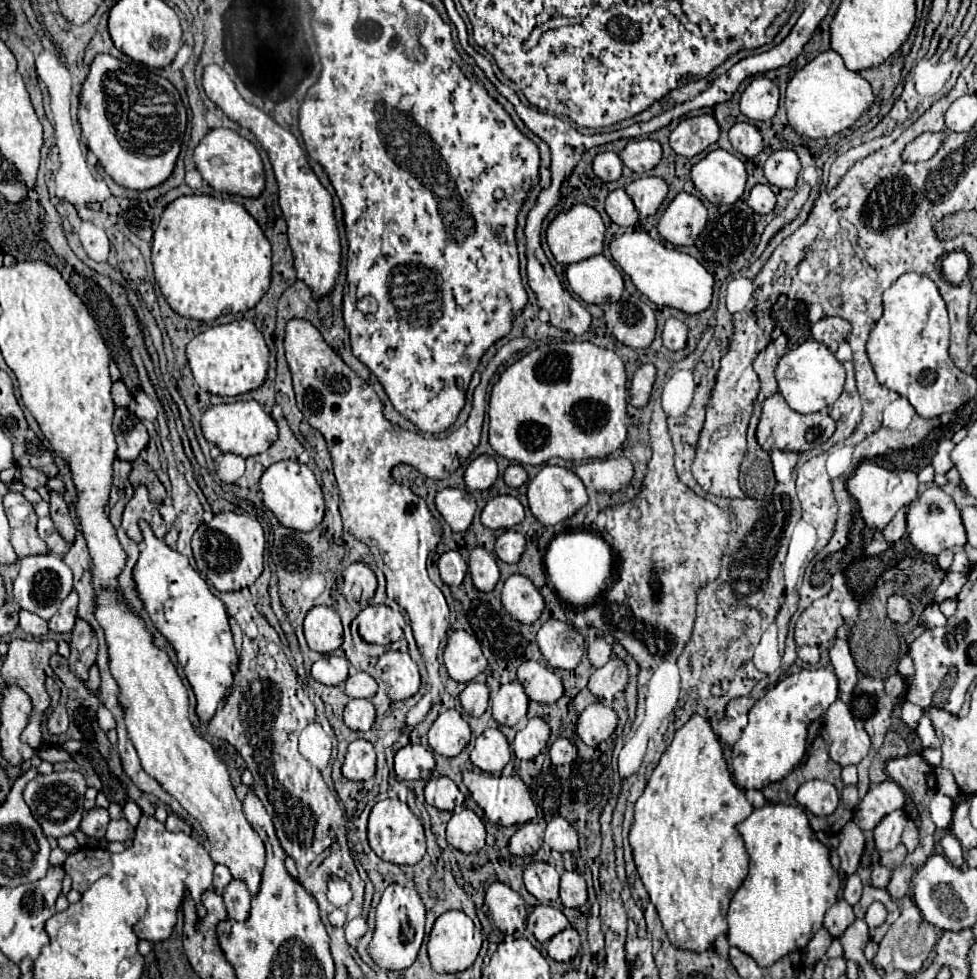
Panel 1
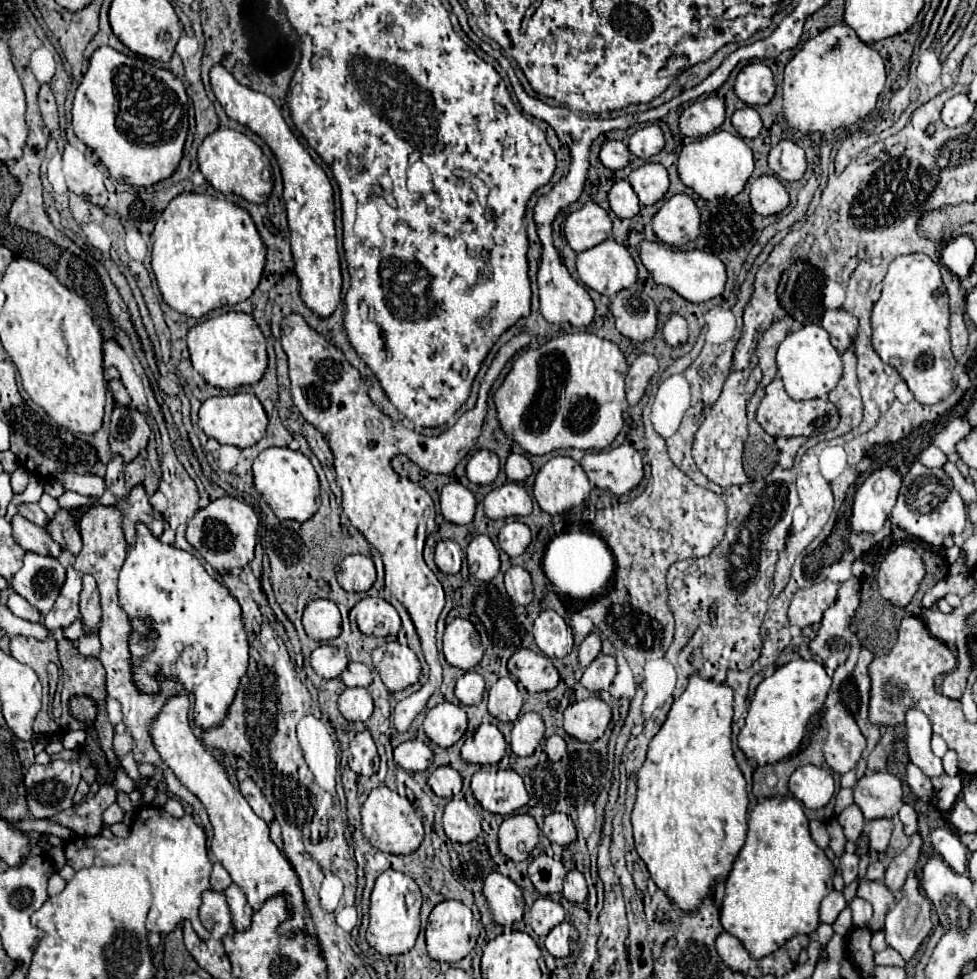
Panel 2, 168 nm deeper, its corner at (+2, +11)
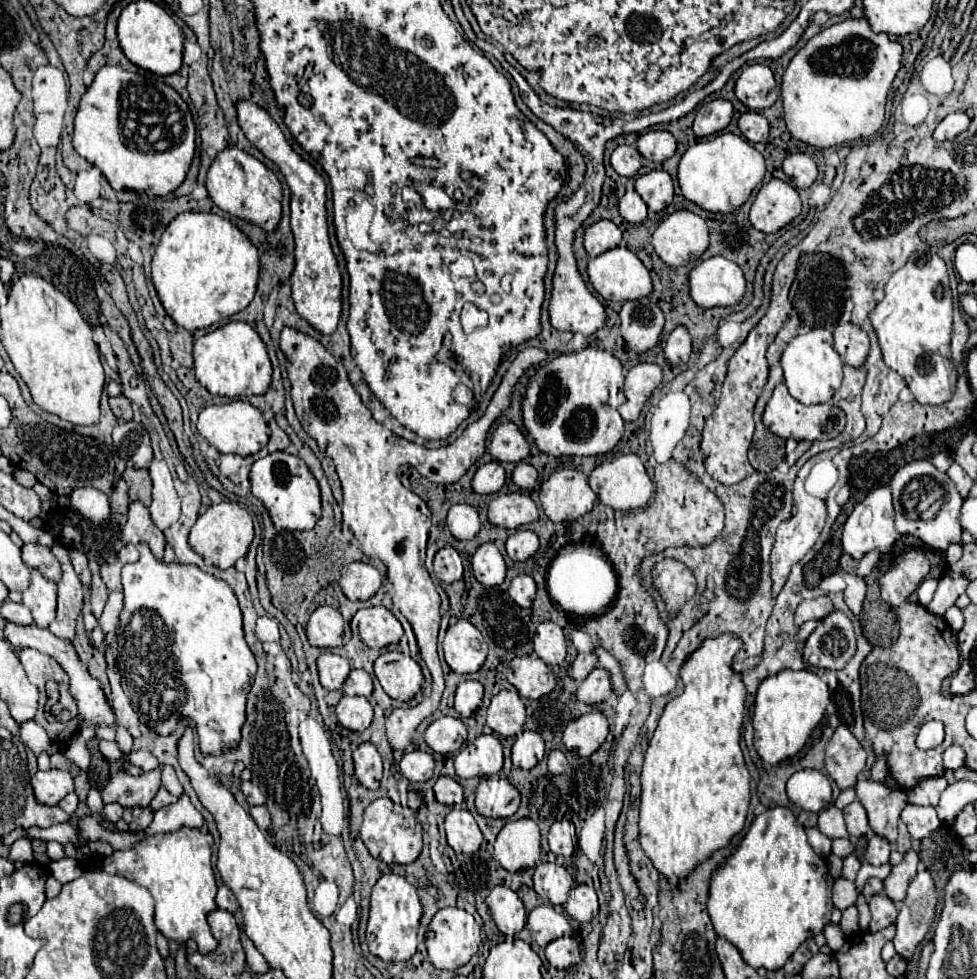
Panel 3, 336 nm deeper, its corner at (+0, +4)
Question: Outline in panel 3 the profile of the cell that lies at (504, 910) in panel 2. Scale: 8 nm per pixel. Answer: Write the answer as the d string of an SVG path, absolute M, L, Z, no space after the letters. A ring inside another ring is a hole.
M495 887L487 895L485 903L493 915L493 921L497 923L497 927L503 935L513 937L515 933L519 933L523 929L527 913L525 913L523 901L509 887Z

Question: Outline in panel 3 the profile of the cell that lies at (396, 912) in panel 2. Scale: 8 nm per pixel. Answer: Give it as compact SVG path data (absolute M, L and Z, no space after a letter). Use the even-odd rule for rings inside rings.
M383 875L371 891L371 911L367 923L367 945L369 951L383 961L407 961L417 951L417 929L423 908L417 889L399 875Z

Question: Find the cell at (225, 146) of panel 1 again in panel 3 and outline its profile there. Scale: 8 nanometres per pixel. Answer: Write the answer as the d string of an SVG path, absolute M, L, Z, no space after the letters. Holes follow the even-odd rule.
M229 145L209 167L205 187L213 203L229 215L245 219L263 231L275 231L281 221L281 183L273 171L245 151Z

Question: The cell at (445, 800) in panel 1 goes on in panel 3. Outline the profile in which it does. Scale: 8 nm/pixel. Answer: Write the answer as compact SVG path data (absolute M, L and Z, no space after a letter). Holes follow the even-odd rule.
M439 777L435 781L435 787L433 789L435 789L437 801L443 803L443 805L453 805L455 807L455 805L461 805L463 803L463 789L451 777Z

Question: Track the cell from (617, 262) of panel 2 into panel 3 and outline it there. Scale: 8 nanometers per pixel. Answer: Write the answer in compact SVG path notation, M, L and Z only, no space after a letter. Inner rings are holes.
M615 247L611 251L605 251L593 259L589 259L589 279L595 287L595 291L607 299L607 301L629 301L629 299L643 299L653 293L653 283L647 267L641 263L641 259L629 251L627 247Z

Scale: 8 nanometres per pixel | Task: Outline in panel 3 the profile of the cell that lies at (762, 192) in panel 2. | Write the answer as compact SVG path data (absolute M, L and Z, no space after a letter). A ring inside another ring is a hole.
M771 179L763 185L751 205L749 221L763 233L775 233L789 225L801 213L799 193L781 179Z

